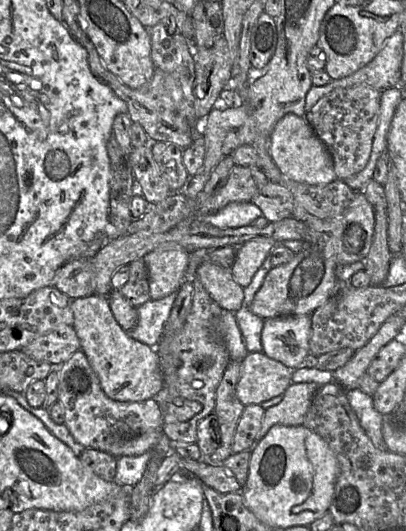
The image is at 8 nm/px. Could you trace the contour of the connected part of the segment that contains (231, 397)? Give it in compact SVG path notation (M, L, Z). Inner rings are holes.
M229 363L216 390L214 414L219 424L220 443L217 449L205 458L211 465L222 465L223 461L232 455L233 438L245 408L237 397L241 363Z

